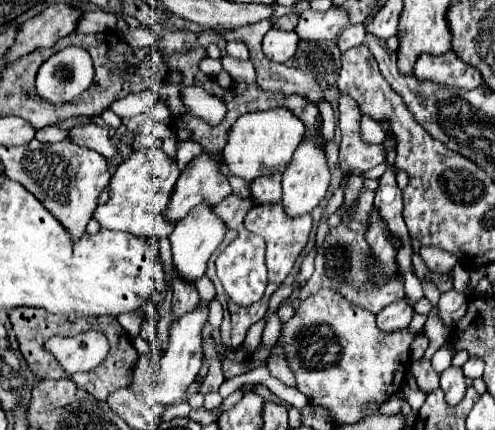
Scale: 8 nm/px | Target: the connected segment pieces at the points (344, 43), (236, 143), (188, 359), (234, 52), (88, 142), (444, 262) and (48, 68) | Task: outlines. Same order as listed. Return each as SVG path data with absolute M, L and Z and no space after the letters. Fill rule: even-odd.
M357 23L357 25L349 25L343 29L343 33L339 35L337 39L337 45L341 51L347 51L355 45L361 45L363 43L363 37L365 37L365 27L363 23Z
M269 109L269 111L255 111L239 117L229 131L227 145L223 147L223 161L229 167L231 175L237 175L245 181L255 181L257 177L283 173L291 163L291 157L301 143L305 133L303 121L299 121L289 109Z
M201 301L199 309L193 309L191 313L185 313L183 317L175 319L171 323L169 329L169 347L163 353L161 361L159 361L159 371L157 371L157 391L155 391L155 399L161 405L169 405L175 403L183 397L183 393L187 391L187 387L195 381L201 365L203 365L203 337L201 331L205 327L209 319L209 301Z
M237 41L237 43L227 43L227 53L231 55L231 57L235 57L235 59L239 59L239 61L247 61L249 59L249 51L247 51L247 47L241 43L241 41Z
M81 123L69 131L69 139L75 141L77 145L95 149L105 159L117 159L119 157L119 149L113 143L113 139L109 137L107 127L99 127L95 123Z
M421 247L419 255L423 257L431 273L451 273L453 267L457 265L457 257L451 253L445 253L439 247Z
M76 46L55 53L37 71L37 93L63 105L81 95L93 81L93 62L89 53Z

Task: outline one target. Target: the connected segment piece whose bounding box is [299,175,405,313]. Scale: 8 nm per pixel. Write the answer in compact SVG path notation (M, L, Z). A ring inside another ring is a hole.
M349 175L349 185L347 185L347 191L345 191L345 207L349 209L351 203L353 203L355 199L359 199L359 205L357 205L357 211L355 211L355 215L353 215L353 221L351 221L349 225L341 223L339 227L331 229L331 233L327 235L323 247L319 249L319 253L317 253L317 257L315 257L315 273L313 273L311 279L303 285L299 299L307 299L309 295L313 295L313 293L317 293L319 289L327 287L327 289L333 289L333 291L341 293L347 301L351 301L351 303L355 303L355 305L359 305L359 307L371 311L371 313L379 313L383 307L387 307L389 303L393 303L393 301L397 301L397 299L401 299L401 297L405 295L405 291L403 291L403 275L399 275L397 279L393 279L393 281L385 283L383 287L375 289L375 287L367 281L367 277L365 277L365 273L363 273L365 263L367 263L367 257L369 257L369 255L367 255L369 245L367 245L367 241L363 239L363 233L365 233L365 225L367 225L367 215L369 215L369 211L371 211L371 207L373 207L373 197L375 197L375 193L373 193L373 191L359 193L361 185L363 185L363 179L361 179L361 177Z

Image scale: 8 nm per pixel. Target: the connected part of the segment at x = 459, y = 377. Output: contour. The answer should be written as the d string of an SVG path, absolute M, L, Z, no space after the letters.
M449 367L441 373L441 389L445 393L445 399L449 405L457 405L465 395L465 375L461 367Z

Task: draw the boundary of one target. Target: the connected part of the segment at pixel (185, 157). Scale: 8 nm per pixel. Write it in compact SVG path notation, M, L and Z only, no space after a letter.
M177 141L177 165L183 169L191 159L195 159L201 153L201 145L197 145L197 141Z

